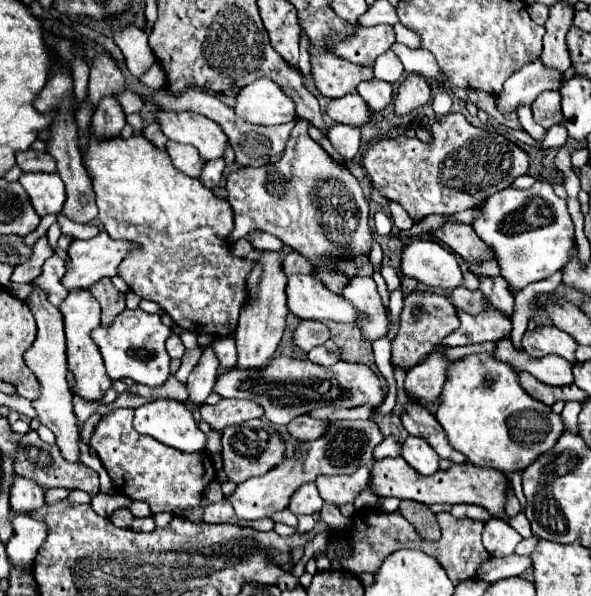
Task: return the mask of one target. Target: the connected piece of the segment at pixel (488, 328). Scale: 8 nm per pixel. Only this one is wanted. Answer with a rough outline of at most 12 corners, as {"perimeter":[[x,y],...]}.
{"perimeter":[[458,311],[460,329],[442,345],[508,339],[512,321],[502,313]]}

